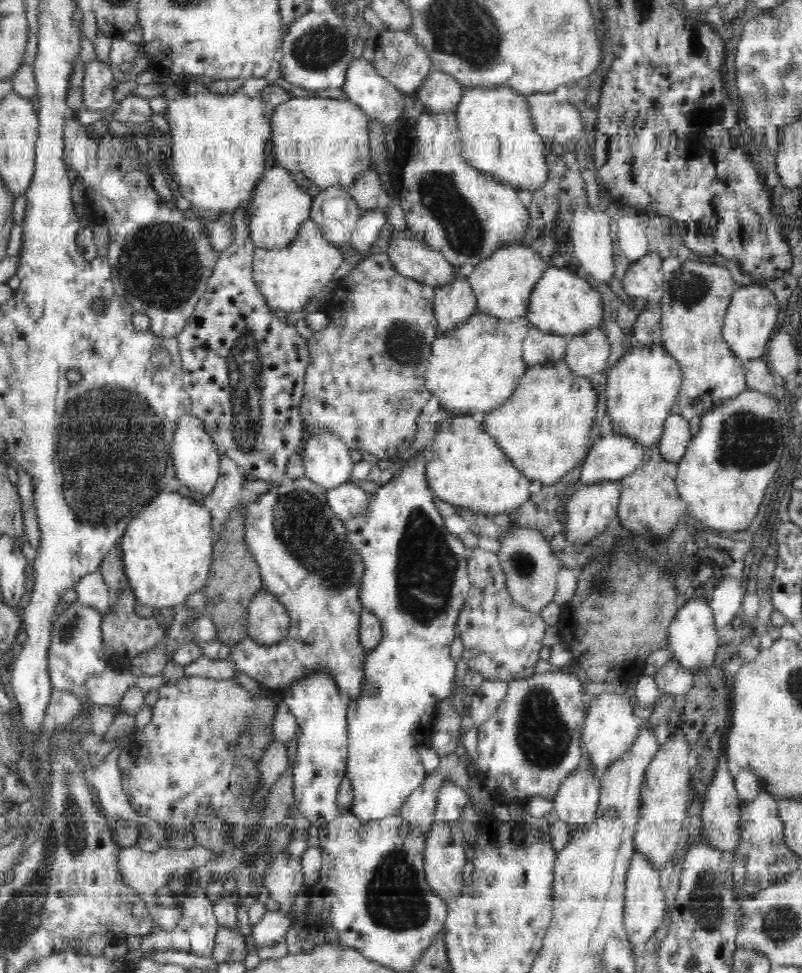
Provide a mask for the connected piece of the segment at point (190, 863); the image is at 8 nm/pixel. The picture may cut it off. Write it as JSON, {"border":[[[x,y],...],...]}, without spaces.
{"border":[[[198,844],[184,850],[157,847],[153,853],[146,852],[134,845],[119,850],[117,865],[121,872],[122,882],[126,886],[134,888],[145,900],[149,900],[154,898],[158,890],[164,890],[166,884],[174,878],[175,874],[187,874],[189,871],[209,862],[214,864],[216,856],[217,854],[213,854],[213,852]]]}

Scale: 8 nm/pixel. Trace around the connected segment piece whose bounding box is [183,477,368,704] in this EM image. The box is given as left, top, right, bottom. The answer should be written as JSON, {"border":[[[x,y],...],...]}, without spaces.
{"border":[[[284,477],[278,488],[273,488],[262,496],[253,496],[254,502],[246,512],[246,544],[254,554],[264,589],[273,594],[288,611],[291,618],[289,633],[275,645],[258,645],[253,638],[244,637],[232,646],[230,655],[220,660],[212,660],[206,655],[185,664],[188,676],[229,679],[236,672],[251,676],[265,688],[280,688],[286,691],[296,680],[314,675],[314,672],[327,672],[344,701],[350,704],[363,696],[365,684],[365,659],[368,650],[360,640],[360,616],[364,609],[361,603],[362,574],[365,562],[355,552],[346,537],[344,520],[334,516],[326,499],[327,491],[308,478],[292,480]]]}

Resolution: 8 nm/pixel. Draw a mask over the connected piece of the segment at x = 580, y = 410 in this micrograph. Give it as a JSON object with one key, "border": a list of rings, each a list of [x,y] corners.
{"border":[[[565,359],[528,366],[513,395],[502,406],[491,410],[480,419],[484,431],[492,436],[502,452],[512,460],[526,478],[540,481],[542,485],[554,484],[561,478],[566,478],[570,470],[576,468],[586,459],[591,450],[590,432],[596,418],[597,393],[590,378],[576,376],[567,366]]]}

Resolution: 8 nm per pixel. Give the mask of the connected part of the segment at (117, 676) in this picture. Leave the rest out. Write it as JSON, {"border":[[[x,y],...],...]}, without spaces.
{"border":[[[106,668],[102,674],[90,676],[83,685],[94,706],[118,706],[130,687],[145,691],[160,688],[166,684],[162,674],[156,676],[134,676],[130,670]]]}

